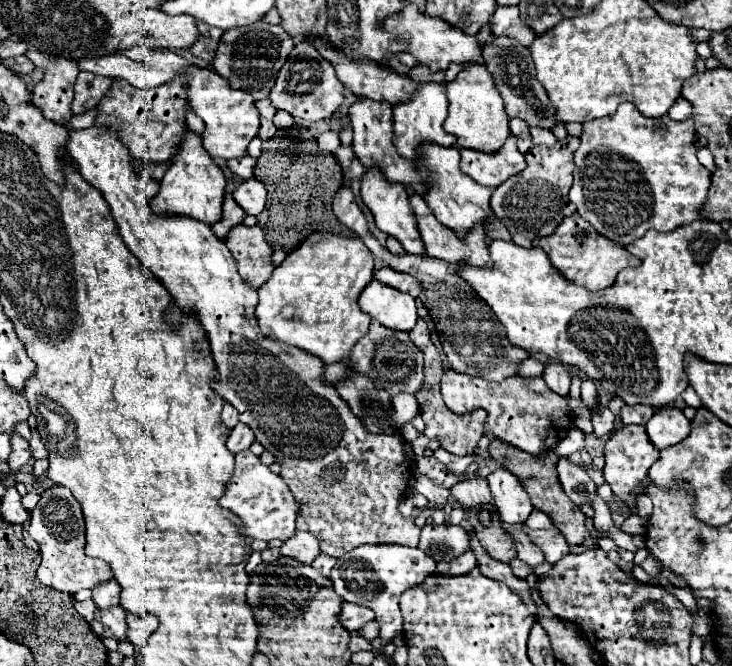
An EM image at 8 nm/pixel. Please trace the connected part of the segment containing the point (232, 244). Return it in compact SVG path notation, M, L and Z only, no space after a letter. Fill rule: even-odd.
M234 226L226 238L226 244L236 258L238 272L250 286L260 288L272 276L272 248L268 246L260 226Z

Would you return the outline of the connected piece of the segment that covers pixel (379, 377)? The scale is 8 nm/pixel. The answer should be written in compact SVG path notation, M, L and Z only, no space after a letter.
M376 320L370 324L370 332L352 348L350 360L358 372L368 374L378 388L386 388L392 396L400 392L414 396L424 384L424 360L420 348L414 346L406 332L390 332L390 328L382 328Z

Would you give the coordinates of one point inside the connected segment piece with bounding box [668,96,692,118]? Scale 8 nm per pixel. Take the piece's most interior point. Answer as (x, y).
(681, 106)

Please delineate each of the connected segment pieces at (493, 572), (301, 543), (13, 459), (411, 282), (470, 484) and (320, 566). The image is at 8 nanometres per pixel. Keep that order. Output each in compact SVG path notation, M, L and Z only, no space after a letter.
M478 538L474 540L474 552L476 552L476 558L478 558L480 572L482 572L484 576L488 576L488 578L494 578L494 580L504 582L512 592L520 592L522 602L526 602L526 604L530 606L528 610L538 618L538 608L536 608L536 604L534 604L532 598L530 598L530 588L528 588L528 584L526 584L524 580L520 580L520 578L516 578L516 576L512 574L510 564L504 564L504 562L492 560L492 558L486 554L486 550L480 546Z
M296 532L286 544L280 548L282 556L294 558L300 564L312 564L312 560L320 554L320 544L316 536L310 536L310 532Z
M20 434L10 436L10 446L12 446L12 452L8 456L8 464L10 464L12 472L18 472L20 466L24 466L32 458L32 452L28 448L28 442Z
M380 268L380 270L376 270L374 278L376 278L380 284L386 284L386 286L396 288L396 290L400 290L400 292L412 294L414 298L418 298L418 294L422 292L422 286L418 284L418 280L414 280L412 276L394 272L392 268Z
M470 476L462 482L458 482L456 486L452 486L450 492L456 502L460 502L464 508L470 508L470 510L480 510L480 508L492 504L492 494L490 494L488 482L482 476Z
M320 554L318 556L318 560L314 560L314 568L322 574L322 576L330 576L330 570L334 568L334 564L336 564L336 558L330 558L330 556L326 556L326 554Z

